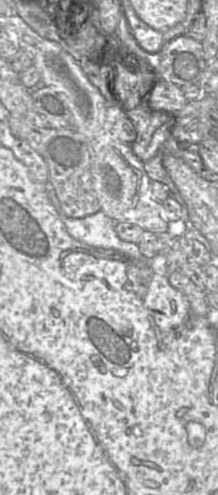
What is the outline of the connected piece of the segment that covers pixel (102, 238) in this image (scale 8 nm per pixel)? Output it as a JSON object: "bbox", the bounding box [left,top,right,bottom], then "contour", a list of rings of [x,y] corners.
{"bbox":[49,191,146,259],"contour":[[[53,191],[49,198],[67,233],[75,240],[95,248],[116,249],[134,259],[146,259],[137,244],[123,241],[115,231],[115,222],[102,211],[83,218],[67,216]]]}

